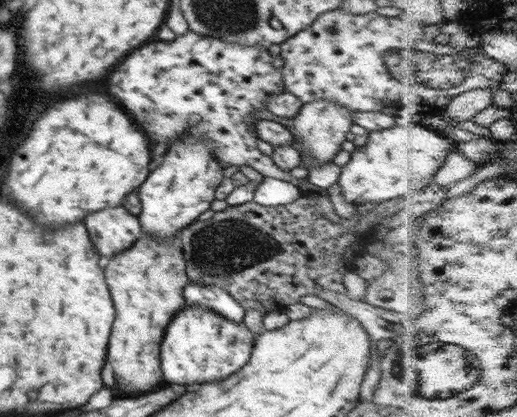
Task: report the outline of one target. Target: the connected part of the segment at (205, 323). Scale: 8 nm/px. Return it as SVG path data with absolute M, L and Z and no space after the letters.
M187 304L173 315L160 346L161 369L166 382L190 386L192 382L216 382L238 372L250 360L254 333L244 322L232 322L207 308Z

